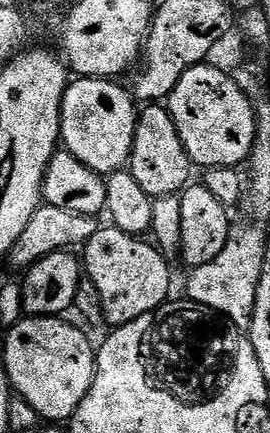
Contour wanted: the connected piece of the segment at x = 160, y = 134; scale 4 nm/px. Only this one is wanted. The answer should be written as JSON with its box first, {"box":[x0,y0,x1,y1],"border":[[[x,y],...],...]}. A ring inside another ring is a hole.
{"box":[127,103,191,198],"border":[[[149,103],[138,112],[133,150],[127,169],[151,198],[180,194],[190,184],[191,162],[179,139],[179,131],[175,127],[173,117],[164,104]]]}

